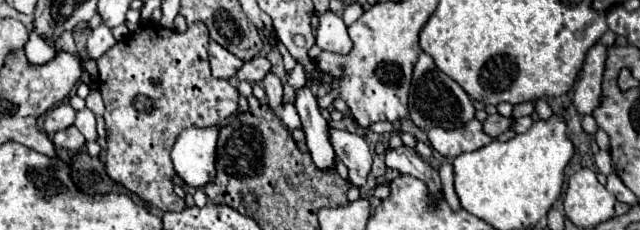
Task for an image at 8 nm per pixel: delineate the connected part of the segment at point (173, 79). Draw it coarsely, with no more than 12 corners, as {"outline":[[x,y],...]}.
{"outline":[[156,24],[98,60],[106,172],[184,210],[170,150],[238,108],[208,28]]}

